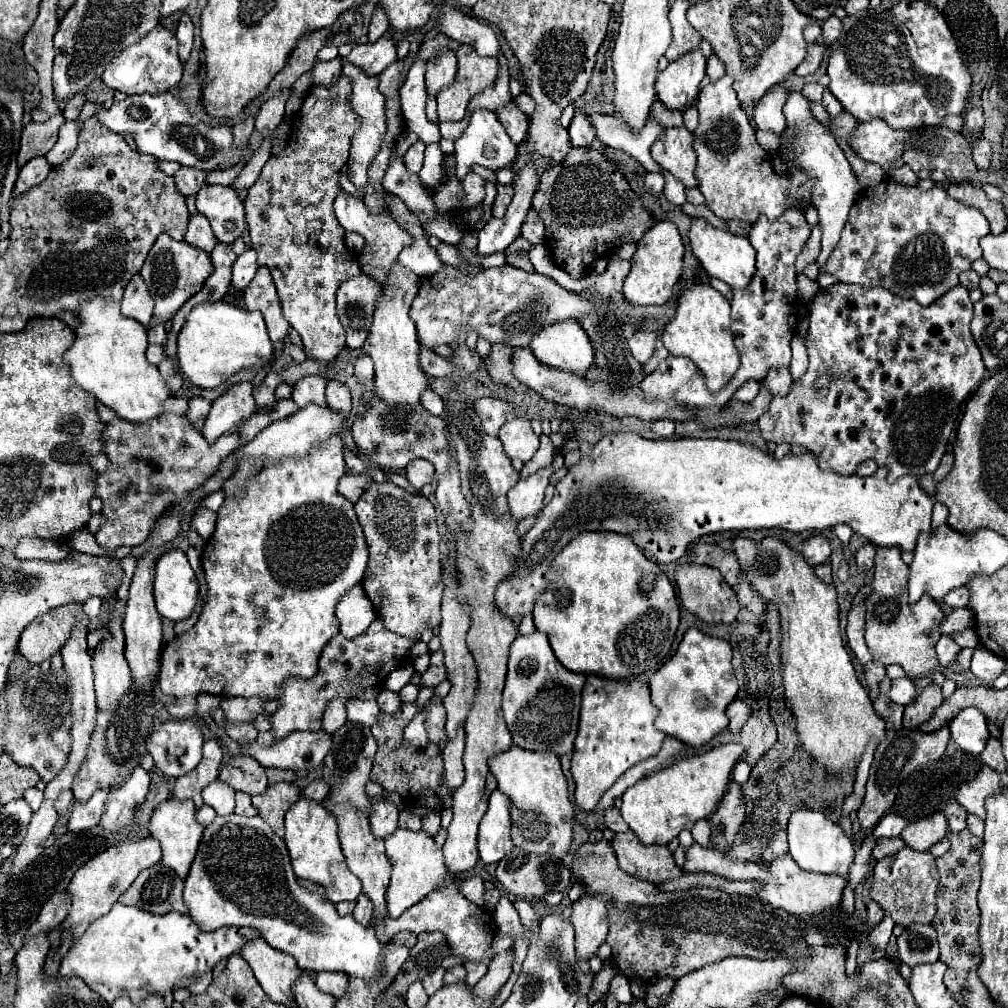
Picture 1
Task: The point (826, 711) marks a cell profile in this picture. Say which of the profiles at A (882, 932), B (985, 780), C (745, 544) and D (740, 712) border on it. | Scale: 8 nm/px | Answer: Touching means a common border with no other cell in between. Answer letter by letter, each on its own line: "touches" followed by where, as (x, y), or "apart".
A: apart
B: apart
C: touches (755, 557)
D: apart

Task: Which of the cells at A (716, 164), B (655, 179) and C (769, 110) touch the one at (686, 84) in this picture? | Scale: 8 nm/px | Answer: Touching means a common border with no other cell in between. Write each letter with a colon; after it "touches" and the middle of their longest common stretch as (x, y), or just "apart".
A: touches (697, 96)
B: apart
C: apart

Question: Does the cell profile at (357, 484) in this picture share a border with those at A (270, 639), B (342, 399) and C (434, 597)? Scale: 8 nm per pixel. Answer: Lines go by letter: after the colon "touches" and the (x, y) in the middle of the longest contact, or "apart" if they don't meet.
A: touches (341, 493)
B: apart
C: touches (363, 492)

